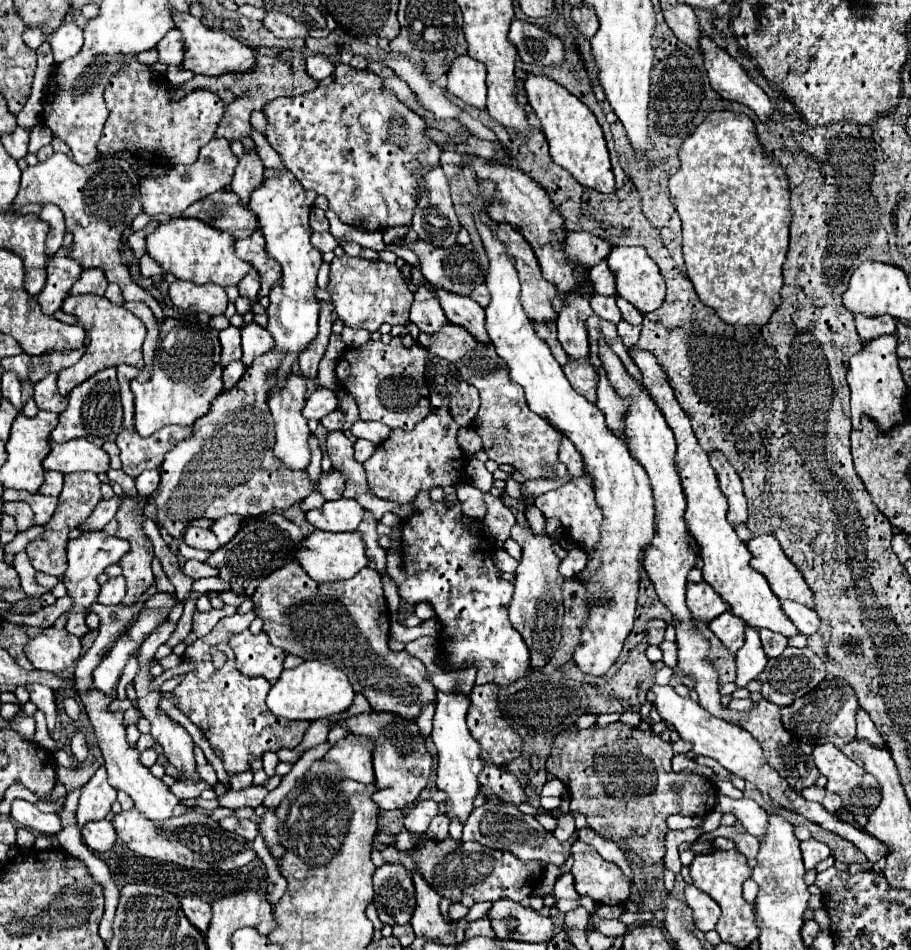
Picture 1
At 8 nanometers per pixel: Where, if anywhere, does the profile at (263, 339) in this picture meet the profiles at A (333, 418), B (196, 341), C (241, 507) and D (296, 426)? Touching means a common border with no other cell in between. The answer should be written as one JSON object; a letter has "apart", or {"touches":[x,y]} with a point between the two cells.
{"A":"apart","B":"apart","C":{"touches":[259,356]},"D":"apart"}

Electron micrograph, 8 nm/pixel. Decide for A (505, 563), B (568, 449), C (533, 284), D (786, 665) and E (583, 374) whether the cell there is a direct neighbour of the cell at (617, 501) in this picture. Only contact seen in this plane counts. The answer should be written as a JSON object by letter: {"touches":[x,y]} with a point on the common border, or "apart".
{"A":"apart","B":{"touches":[576,448]},"C":{"touches":[517,274]},"D":"apart","E":{"touches":[575,390]}}

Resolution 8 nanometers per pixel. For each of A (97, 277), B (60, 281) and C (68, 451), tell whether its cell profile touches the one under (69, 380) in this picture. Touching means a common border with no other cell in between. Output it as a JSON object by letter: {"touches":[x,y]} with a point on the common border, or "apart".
{"A":{"touches":[87,292]},"B":{"touches":[64,298]},"C":"apart"}

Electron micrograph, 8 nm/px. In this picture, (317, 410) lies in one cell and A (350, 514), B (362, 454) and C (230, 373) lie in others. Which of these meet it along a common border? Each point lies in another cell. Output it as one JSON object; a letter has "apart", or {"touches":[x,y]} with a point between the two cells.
{"A":"apart","B":"apart","C":"apart"}

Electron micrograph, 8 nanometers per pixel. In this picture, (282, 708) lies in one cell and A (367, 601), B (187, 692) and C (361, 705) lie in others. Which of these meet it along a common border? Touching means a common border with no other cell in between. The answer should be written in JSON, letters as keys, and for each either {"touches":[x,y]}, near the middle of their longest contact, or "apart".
{"A":{"touches":[337,668]},"B":{"touches":[280,715]},"C":{"touches":[349,706]}}

